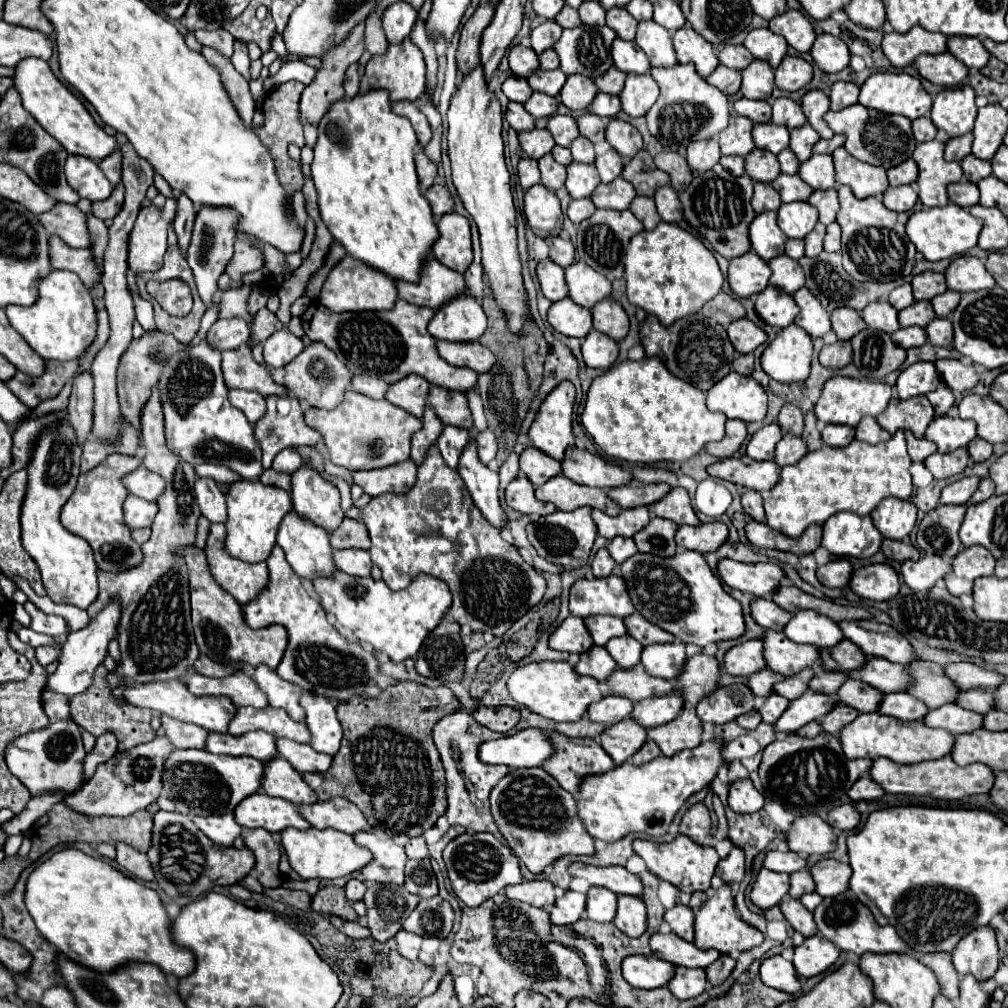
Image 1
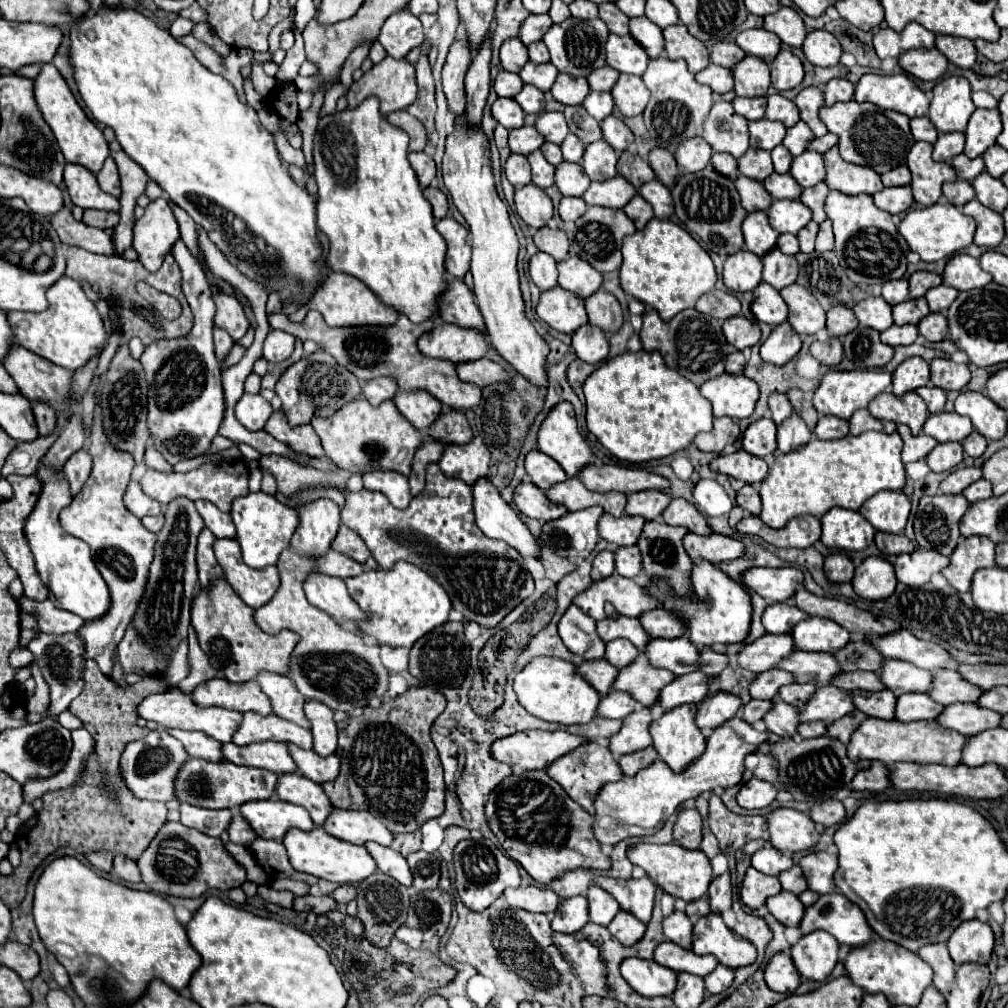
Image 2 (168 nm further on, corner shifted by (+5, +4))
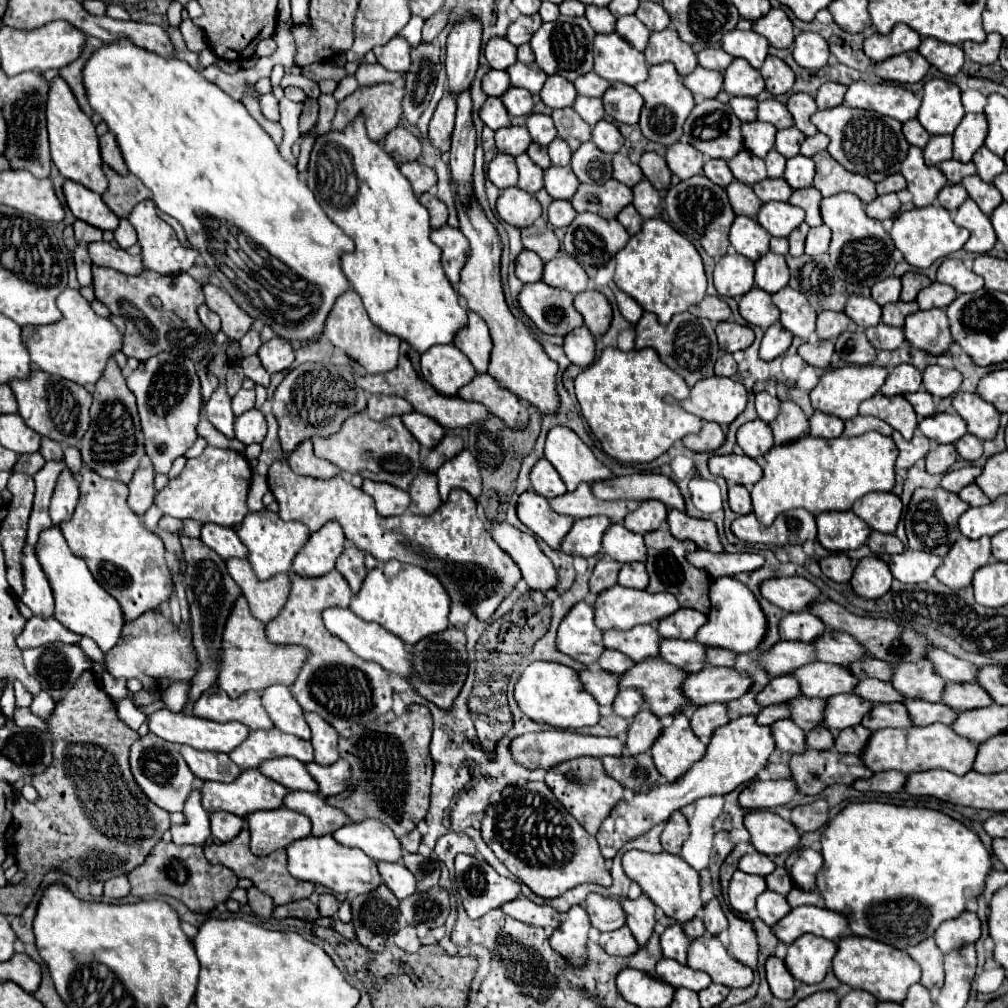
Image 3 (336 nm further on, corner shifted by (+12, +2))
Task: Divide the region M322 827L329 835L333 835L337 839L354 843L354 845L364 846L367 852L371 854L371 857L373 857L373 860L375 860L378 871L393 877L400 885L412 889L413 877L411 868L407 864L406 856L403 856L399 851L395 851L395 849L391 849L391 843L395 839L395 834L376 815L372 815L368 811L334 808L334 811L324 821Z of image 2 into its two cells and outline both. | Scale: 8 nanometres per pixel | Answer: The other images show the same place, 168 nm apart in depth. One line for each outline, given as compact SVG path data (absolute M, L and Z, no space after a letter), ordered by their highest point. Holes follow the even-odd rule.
M334 808L322 827L329 835L354 845L365 846L368 842L374 842L391 847L395 839L395 834L382 823L381 819L368 811Z
M368 842L364 847L375 860L378 871L393 877L400 885L412 889L413 877L406 856L395 851L395 849L391 849L391 847L385 847L374 842Z

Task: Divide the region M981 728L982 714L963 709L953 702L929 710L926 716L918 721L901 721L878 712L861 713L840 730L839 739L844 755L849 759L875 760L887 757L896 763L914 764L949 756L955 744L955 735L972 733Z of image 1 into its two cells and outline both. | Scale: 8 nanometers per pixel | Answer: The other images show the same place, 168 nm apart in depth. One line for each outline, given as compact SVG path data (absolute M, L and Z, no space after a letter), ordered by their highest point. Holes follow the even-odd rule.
M955 702L929 710L921 721L928 727L942 728L952 735L972 733L983 728L982 714L963 709Z
M878 712L861 713L840 730L840 743L845 757L875 760L887 757L896 763L914 764L949 756L955 744L955 735L942 728L932 728L923 721L901 721Z

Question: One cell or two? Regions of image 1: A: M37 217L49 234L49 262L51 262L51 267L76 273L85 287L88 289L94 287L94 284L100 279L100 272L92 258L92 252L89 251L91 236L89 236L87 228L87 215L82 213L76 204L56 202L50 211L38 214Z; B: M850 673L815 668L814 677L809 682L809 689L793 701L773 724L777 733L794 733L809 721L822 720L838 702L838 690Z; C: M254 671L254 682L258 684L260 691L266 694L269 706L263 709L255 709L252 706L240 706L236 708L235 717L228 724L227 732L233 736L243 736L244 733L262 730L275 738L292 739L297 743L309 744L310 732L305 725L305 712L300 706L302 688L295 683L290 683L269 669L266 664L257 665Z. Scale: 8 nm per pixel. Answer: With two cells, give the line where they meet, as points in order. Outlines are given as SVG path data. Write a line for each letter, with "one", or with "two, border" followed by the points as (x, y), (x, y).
A: two, border (49, 236), (56, 234), (69, 246), (88, 248)
B: two, border (809, 689), (823, 692), (836, 696)
C: two, border (269, 706), (280, 707), (290, 717), (296, 720), (304, 720)

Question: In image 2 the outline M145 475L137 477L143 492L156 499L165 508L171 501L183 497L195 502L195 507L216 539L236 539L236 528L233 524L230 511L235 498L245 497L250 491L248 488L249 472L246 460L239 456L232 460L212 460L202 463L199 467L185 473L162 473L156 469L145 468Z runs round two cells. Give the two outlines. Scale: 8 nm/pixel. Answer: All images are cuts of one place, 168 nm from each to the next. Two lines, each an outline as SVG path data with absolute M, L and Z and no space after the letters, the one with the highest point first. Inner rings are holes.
M239 456L232 460L212 460L202 463L199 467L185 473L162 473L156 469L145 468L145 475L137 477L143 492L156 499L165 508L171 501L183 497L191 501L209 501L225 513L230 513L235 498L245 497L250 491L248 488L249 472L246 460Z
M209 501L194 502L197 512L205 523L205 528L209 529L216 539L236 539L236 528L230 513L219 510Z

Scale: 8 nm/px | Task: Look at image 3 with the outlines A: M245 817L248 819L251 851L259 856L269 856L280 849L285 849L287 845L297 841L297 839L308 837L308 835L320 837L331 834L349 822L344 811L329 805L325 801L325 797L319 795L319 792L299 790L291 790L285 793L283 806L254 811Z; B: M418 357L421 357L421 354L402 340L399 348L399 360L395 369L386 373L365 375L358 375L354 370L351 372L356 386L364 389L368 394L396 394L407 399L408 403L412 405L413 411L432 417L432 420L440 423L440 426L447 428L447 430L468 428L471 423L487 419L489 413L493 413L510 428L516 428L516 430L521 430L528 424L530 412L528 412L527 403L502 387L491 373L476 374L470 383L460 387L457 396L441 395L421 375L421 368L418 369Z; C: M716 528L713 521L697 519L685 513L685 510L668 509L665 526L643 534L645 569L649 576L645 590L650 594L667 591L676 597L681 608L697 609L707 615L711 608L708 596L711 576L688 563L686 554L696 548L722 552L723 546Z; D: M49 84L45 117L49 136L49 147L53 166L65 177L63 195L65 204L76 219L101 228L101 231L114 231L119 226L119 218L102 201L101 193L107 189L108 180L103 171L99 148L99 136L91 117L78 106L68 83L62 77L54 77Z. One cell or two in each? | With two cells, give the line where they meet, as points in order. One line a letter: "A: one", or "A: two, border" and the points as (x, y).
A: two, border (282, 806), (301, 812), (310, 822), (311, 834)
B: two, border (457, 396), (480, 402), (489, 412)
C: two, border (666, 525), (669, 531), (677, 538), (689, 539), (697, 547)
D: two, border (65, 179), (76, 180), (85, 187), (100, 194)

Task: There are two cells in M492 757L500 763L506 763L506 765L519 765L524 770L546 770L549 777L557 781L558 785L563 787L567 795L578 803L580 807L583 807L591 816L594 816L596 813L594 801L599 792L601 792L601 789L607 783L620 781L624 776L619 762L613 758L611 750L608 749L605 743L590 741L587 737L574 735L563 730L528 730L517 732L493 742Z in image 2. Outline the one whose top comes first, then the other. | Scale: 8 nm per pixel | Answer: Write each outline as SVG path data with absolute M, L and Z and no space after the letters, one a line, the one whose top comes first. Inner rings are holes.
M528 730L517 732L493 742L492 757L500 763L506 763L506 765L519 765L524 770L546 770L551 763L554 763L563 755L572 753L580 745L589 742L591 741L587 737L574 735L563 730Z
M591 741L580 745L577 749L574 749L572 753L567 753L551 763L547 767L546 772L551 779L557 781L560 787L575 801L583 807L589 815L594 816L596 809L594 801L597 798L601 789L607 784L622 779L623 772L620 769L619 762L613 758L611 750L605 743Z

